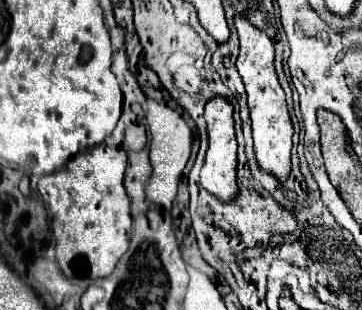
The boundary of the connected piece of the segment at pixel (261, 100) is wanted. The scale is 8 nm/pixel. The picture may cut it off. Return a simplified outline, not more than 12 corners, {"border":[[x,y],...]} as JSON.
{"border":[[241,16],[237,70],[255,158],[283,184],[293,124],[273,42]]}

